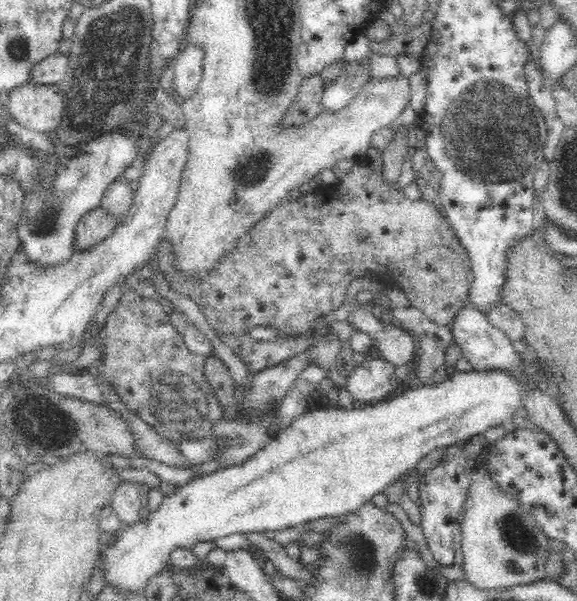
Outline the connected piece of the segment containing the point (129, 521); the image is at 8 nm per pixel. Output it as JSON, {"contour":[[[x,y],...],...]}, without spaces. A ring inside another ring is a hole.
{"contour":[[[124,482],[114,493],[112,512],[124,527],[132,526],[141,520],[140,511],[145,505],[144,491],[137,483]]]}

